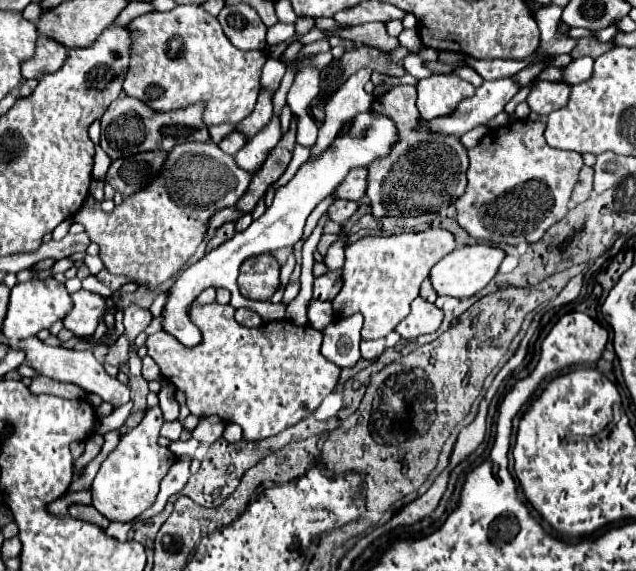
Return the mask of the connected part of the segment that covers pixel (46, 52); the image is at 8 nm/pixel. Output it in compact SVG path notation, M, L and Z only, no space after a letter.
M39 36L35 56L25 60L21 64L21 76L23 78L41 78L49 72L55 72L59 66L63 66L67 58L67 48L61 46L59 42Z

